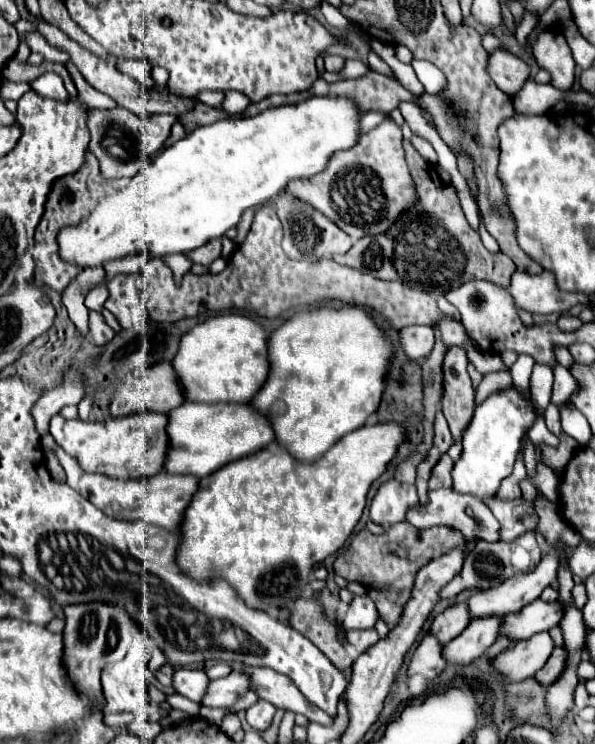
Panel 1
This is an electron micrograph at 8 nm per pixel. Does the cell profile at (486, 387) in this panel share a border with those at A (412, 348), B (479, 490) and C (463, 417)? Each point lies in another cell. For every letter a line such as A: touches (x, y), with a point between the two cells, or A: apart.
A: apart
B: touches (493, 393)
C: touches (474, 397)

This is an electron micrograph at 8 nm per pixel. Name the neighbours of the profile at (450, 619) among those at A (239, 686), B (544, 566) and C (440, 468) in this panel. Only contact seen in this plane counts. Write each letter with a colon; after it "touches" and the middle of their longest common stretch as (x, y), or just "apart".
A: apart
B: touches (467, 611)
C: apart

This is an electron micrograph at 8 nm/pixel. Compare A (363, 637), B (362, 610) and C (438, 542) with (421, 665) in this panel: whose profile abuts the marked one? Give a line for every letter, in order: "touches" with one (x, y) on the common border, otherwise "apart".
A: apart
B: apart
C: apart

